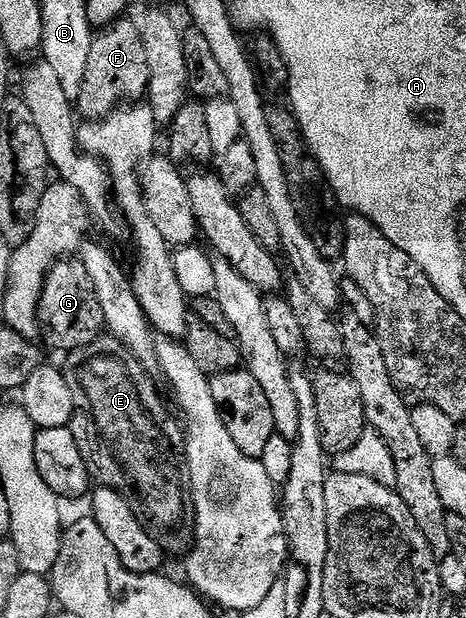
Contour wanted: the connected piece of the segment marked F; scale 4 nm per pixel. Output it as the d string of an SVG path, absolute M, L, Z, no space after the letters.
M131 18L117 19L109 27L103 28L93 38L90 45L90 57L86 61L86 81L82 81L82 93L74 100L75 110L84 121L103 121L129 101L140 101L148 94L150 85L150 64L146 62L146 45L142 41L142 33L137 24L132 24Z

